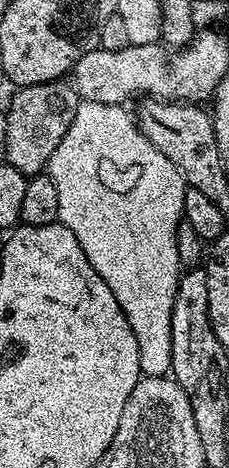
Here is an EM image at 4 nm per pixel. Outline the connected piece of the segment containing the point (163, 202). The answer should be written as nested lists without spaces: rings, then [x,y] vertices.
[[[80,102],[77,113],[73,117],[73,125],[69,125],[69,133],[65,133],[65,137],[61,137],[61,145],[57,145],[57,149],[53,149],[53,157],[47,163],[46,174],[51,176],[53,185],[57,185],[59,222],[68,227],[73,233],[73,237],[77,237],[77,245],[81,245],[81,249],[85,249],[85,257],[89,257],[89,265],[93,265],[93,269],[97,269],[101,281],[105,281],[105,285],[109,285],[109,289],[113,289],[113,297],[117,297],[117,305],[121,305],[121,309],[133,329],[133,337],[137,337],[140,372],[144,376],[166,376],[170,372],[171,358],[173,357],[173,337],[171,336],[173,297],[177,297],[177,285],[181,274],[181,264],[177,257],[177,229],[183,219],[185,193],[189,188],[187,182],[181,177],[177,165],[173,165],[173,161],[169,161],[169,157],[165,157],[165,153],[161,153],[161,149],[157,149],[157,145],[153,145],[153,141],[149,141],[149,137],[145,137],[145,133],[141,133],[136,116],[132,112],[130,115],[126,111],[127,109],[126,106],[118,103]]]

